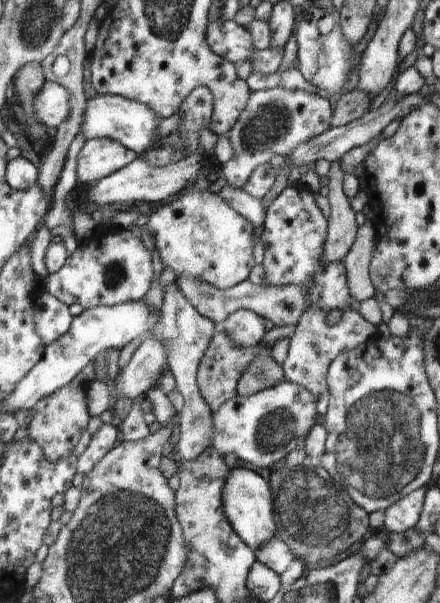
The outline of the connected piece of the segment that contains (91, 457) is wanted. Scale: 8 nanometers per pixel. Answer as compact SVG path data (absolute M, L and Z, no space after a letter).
M117 422L105 423L92 437L89 447L80 456L75 485L82 488L85 477L119 445L119 428Z

